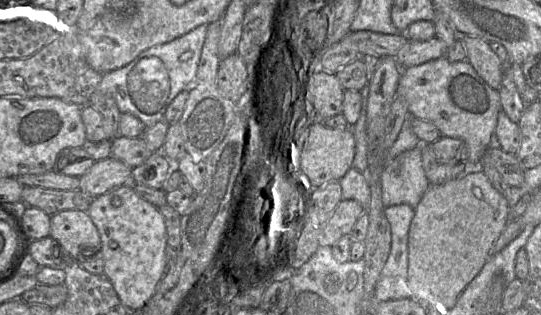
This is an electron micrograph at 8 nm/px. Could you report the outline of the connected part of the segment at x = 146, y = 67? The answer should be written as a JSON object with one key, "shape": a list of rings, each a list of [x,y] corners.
{"shape":[[[201,25],[170,42],[141,52],[128,65],[103,73],[97,90],[110,94],[120,111],[139,118],[148,128],[164,119],[173,99],[194,83],[208,25]]]}

